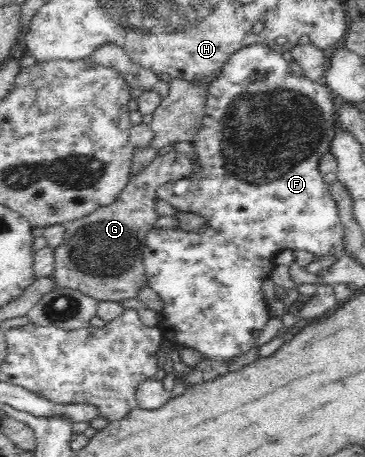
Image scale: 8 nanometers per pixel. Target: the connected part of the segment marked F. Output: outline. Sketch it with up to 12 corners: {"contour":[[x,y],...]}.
{"contour":[[264,44],[208,86],[157,198],[156,327],[227,374],[282,250],[344,253],[319,171],[338,100]]}

